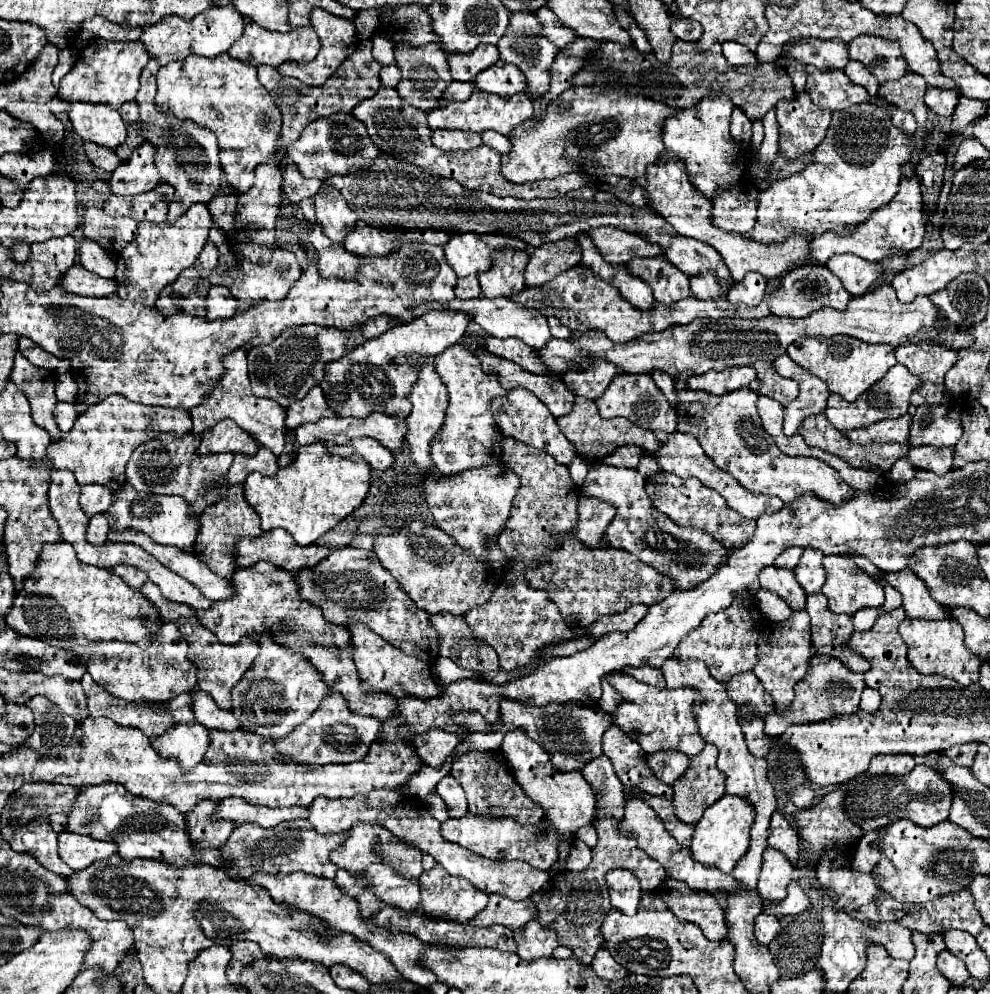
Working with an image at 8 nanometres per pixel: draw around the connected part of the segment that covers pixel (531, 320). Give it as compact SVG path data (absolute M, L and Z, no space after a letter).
M473 298L473 300L451 300L449 304L437 304L437 302L431 302L431 304L423 304L419 308L413 308L413 312L419 312L425 314L425 312L431 312L431 310L455 310L455 312L463 312L467 314L473 322L477 322L483 330L487 330L487 334L491 336L497 336L497 338L519 338L523 340L525 344L529 344L531 348L543 348L549 340L551 340L551 332L549 332L549 326L547 326L547 318L537 312L537 310L529 310L529 308L517 308L517 304L513 304L513 300L509 298Z

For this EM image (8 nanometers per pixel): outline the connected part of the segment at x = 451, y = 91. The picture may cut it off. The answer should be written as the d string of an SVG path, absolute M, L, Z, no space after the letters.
M451 82L451 86L445 90L443 102L439 106L445 106L449 100L467 100L473 90L475 90L473 82Z

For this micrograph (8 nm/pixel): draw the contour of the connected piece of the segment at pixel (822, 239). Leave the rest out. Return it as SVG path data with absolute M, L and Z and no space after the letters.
M917 176L901 178L897 196L881 206L865 224L857 224L853 232L845 232L845 236L837 236L837 232L825 232L825 236L815 236L809 242L809 252L817 264L827 264L833 254L855 254L871 262L879 262L889 252L911 252L917 250L923 242L925 234L925 218L923 218L923 200L919 190Z

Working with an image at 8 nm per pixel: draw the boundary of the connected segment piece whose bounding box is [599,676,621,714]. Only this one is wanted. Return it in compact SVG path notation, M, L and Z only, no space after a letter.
M603 676L601 686L603 686L603 694L601 694L601 700L599 700L599 708L609 712L609 714L617 712L617 704L621 704L621 696L617 696L617 690L609 684L607 676Z

